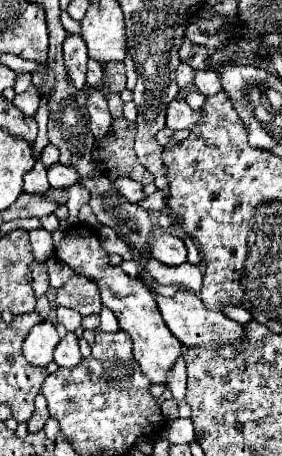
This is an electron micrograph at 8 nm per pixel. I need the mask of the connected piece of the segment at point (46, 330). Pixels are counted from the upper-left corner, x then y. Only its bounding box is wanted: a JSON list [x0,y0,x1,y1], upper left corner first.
[23,322,59,366]

